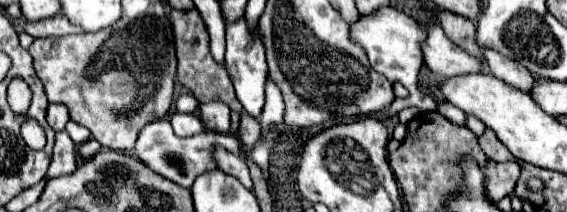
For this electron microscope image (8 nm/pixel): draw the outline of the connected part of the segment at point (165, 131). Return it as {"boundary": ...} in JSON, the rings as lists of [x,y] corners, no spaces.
{"boundary":[[[162,118],[162,120],[154,120],[154,122],[146,124],[140,130],[136,146],[134,146],[134,154],[138,156],[138,160],[142,164],[146,164],[156,174],[160,174],[160,176],[164,176],[164,178],[168,178],[168,180],[184,186],[184,188],[190,188],[198,174],[216,168],[216,162],[212,158],[212,146],[216,146],[216,144],[224,146],[226,150],[230,150],[236,156],[246,154],[246,146],[242,142],[238,142],[232,134],[218,134],[218,132],[206,130],[206,132],[196,134],[196,136],[180,138],[180,136],[174,134],[170,122],[166,118]]]}

